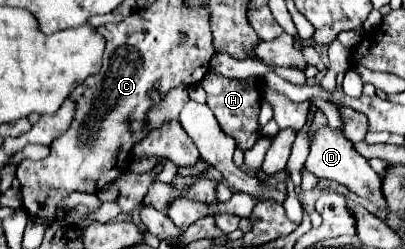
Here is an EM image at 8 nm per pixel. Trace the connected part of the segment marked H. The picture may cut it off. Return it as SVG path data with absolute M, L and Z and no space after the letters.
M209 72L201 86L207 92L207 106L213 110L219 126L223 126L223 132L235 138L237 148L249 150L257 138L259 138L259 124L257 124L257 114L259 114L259 102L261 102L261 88L257 86L255 78L249 80L229 80L221 74Z

